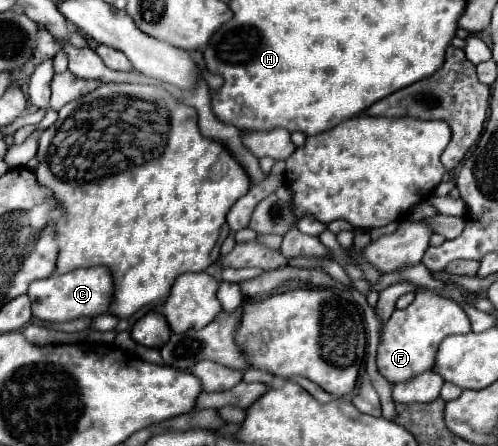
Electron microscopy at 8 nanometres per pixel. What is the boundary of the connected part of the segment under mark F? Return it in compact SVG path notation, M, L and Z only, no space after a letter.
M420 291L406 309L396 309L382 329L376 365L378 373L392 385L414 379L418 373L432 369L434 355L444 337L456 333L470 333L470 319L464 309L452 301L436 295L434 291Z

